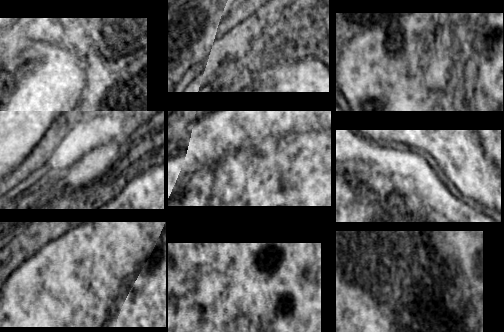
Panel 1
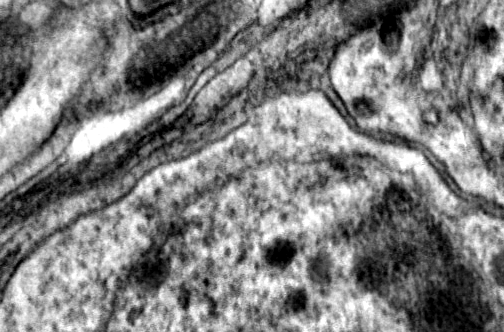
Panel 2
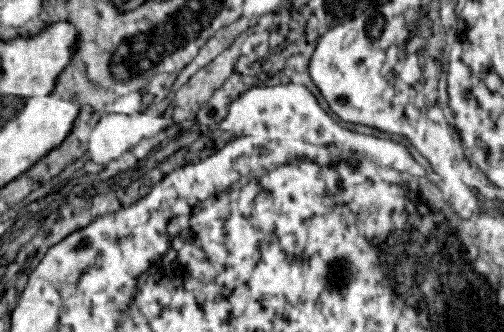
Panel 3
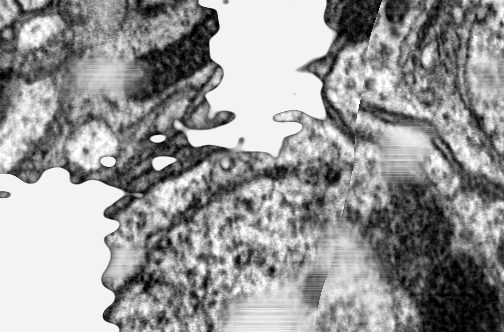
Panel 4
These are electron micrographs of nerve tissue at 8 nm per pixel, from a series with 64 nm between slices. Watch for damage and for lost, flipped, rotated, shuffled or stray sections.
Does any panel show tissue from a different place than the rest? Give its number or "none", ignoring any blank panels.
none

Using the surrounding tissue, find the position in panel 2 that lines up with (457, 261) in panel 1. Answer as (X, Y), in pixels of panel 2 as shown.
(474, 267)

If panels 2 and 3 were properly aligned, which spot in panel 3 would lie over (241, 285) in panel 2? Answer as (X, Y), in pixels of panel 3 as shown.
(259, 289)

